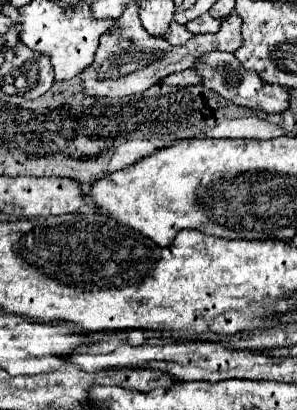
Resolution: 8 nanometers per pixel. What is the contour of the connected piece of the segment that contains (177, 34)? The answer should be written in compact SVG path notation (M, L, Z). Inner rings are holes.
M171 22L169 26L169 34L166 39L169 40L171 46L181 46L181 44L187 44L191 38L195 38L195 34L191 34L185 26L177 24L177 22Z

